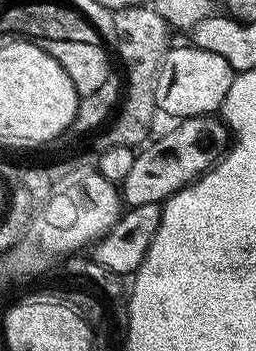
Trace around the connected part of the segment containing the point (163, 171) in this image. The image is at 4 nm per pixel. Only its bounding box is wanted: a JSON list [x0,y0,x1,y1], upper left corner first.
[119,116,231,207]

